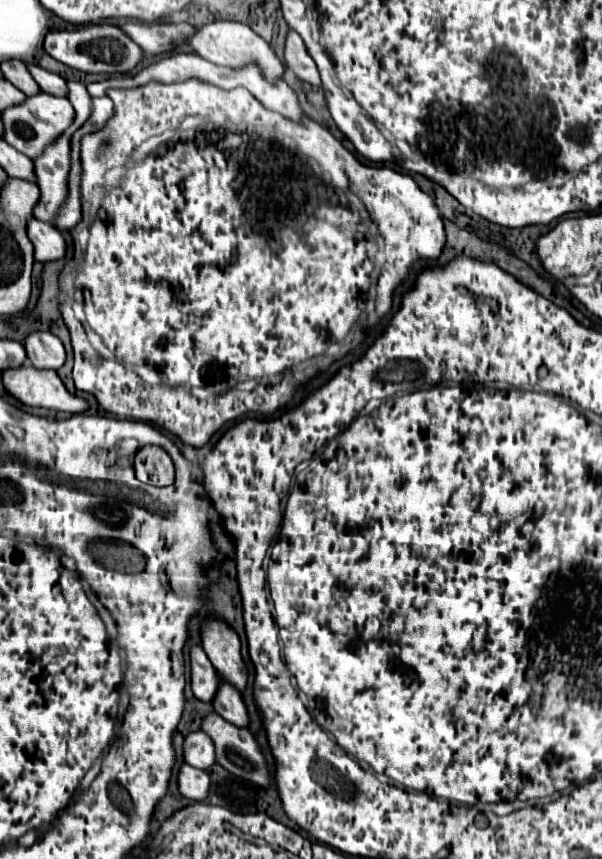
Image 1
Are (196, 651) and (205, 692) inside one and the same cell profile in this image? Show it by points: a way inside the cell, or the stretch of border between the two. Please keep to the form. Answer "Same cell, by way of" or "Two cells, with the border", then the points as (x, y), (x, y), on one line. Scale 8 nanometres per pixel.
Same cell, by way of (195, 669), (198, 688)

